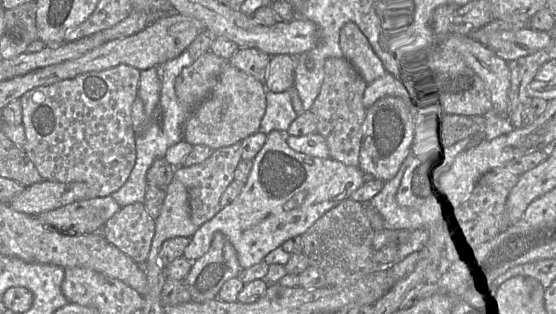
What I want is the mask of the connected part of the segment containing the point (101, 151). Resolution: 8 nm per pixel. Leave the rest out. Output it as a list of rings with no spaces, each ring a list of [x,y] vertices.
[[[120,64],[101,71],[83,73],[74,78],[61,80],[51,85],[39,86],[21,96],[19,100],[22,105],[22,124],[26,134],[26,143],[23,150],[44,180],[63,183],[84,182],[91,189],[98,191],[98,197],[111,195],[124,185],[136,162],[136,136],[132,128],[131,110],[134,100],[138,97],[140,73],[141,71],[135,67]]]

